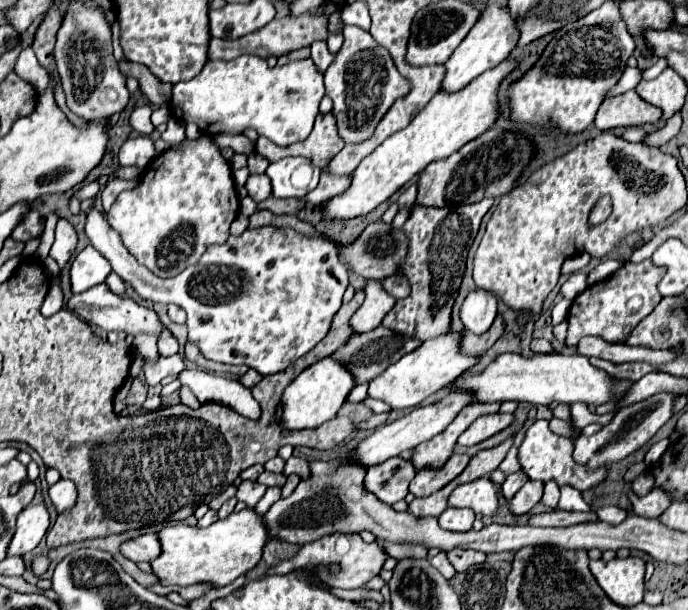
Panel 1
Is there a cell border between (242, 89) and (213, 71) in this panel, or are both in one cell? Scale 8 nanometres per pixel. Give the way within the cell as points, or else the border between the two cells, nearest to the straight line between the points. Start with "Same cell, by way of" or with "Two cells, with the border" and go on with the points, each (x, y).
Same cell, by way of (226, 84)

